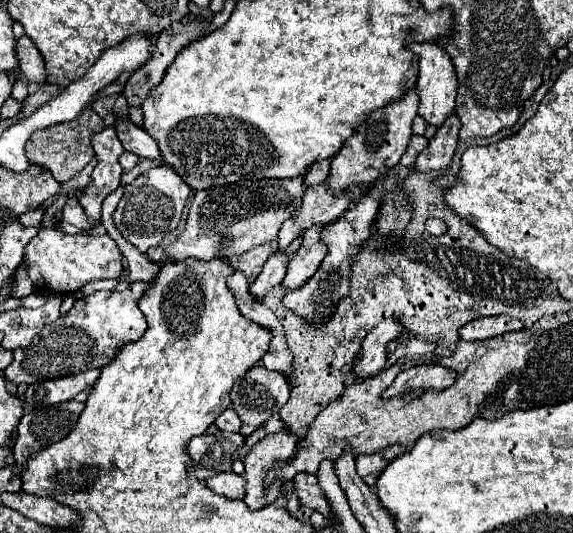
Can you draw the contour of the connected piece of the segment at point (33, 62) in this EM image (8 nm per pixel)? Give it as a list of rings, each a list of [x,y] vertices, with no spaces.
[[[23,36],[17,40],[17,58],[19,58],[19,70],[25,74],[29,82],[43,84],[47,78],[43,56],[39,54],[37,46],[31,42],[29,36]]]

